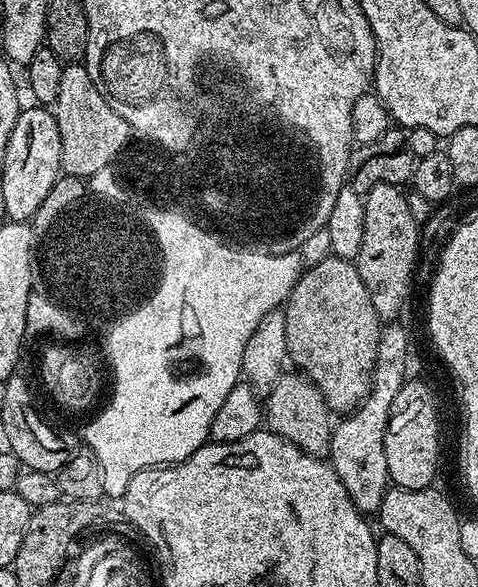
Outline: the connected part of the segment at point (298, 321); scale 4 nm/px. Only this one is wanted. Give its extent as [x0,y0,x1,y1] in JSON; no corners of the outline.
[282,254,382,413]

